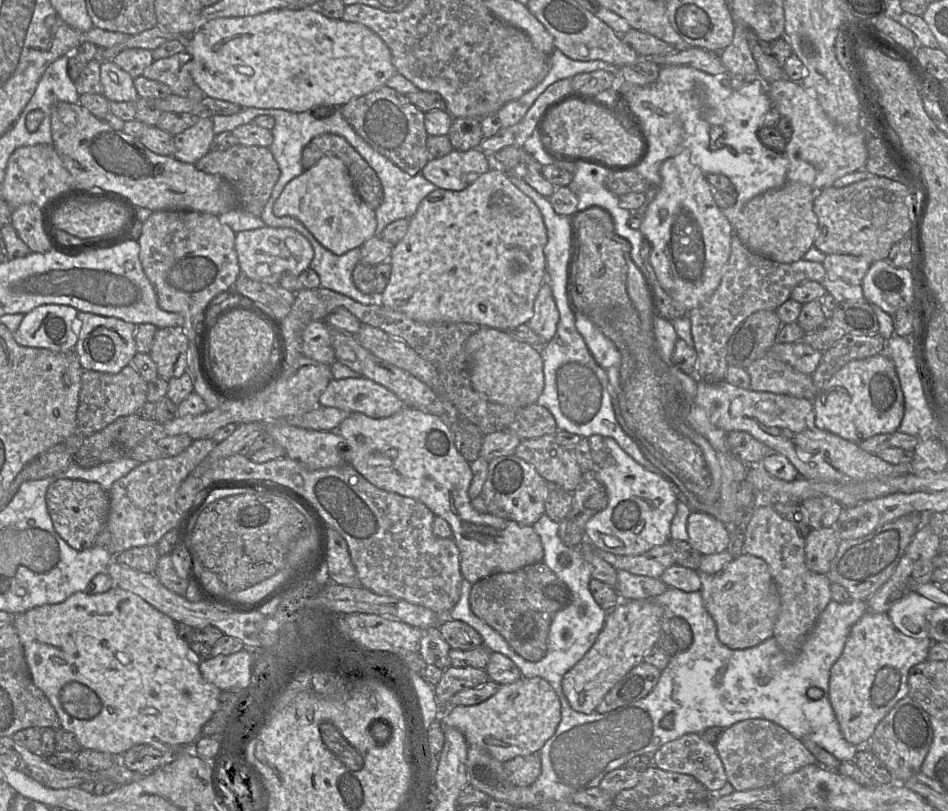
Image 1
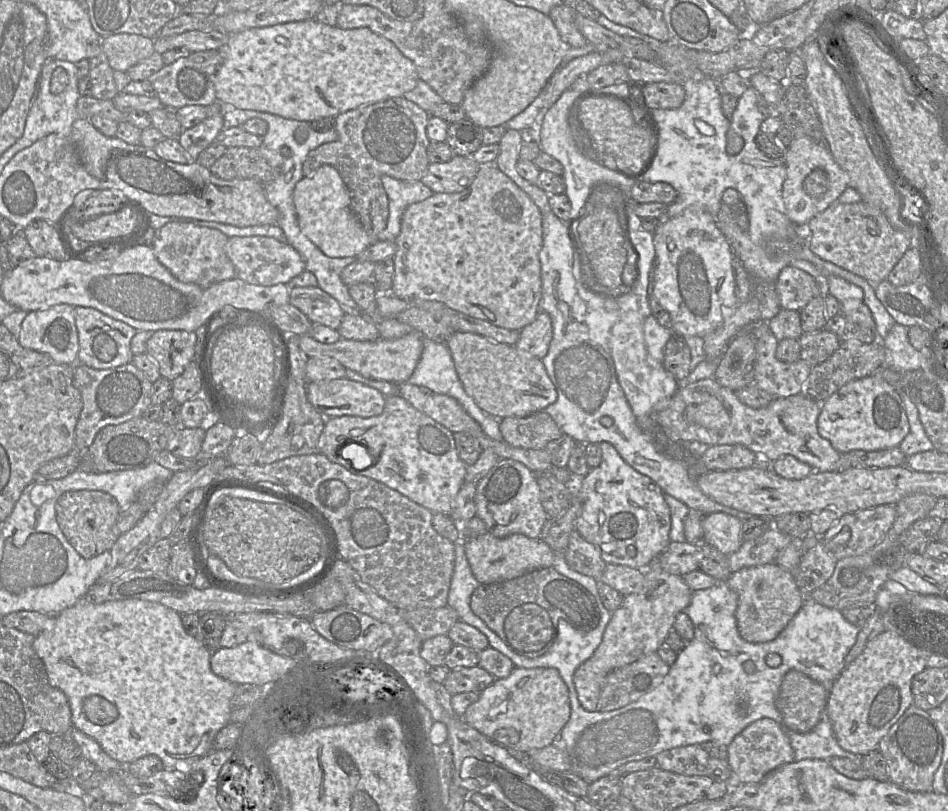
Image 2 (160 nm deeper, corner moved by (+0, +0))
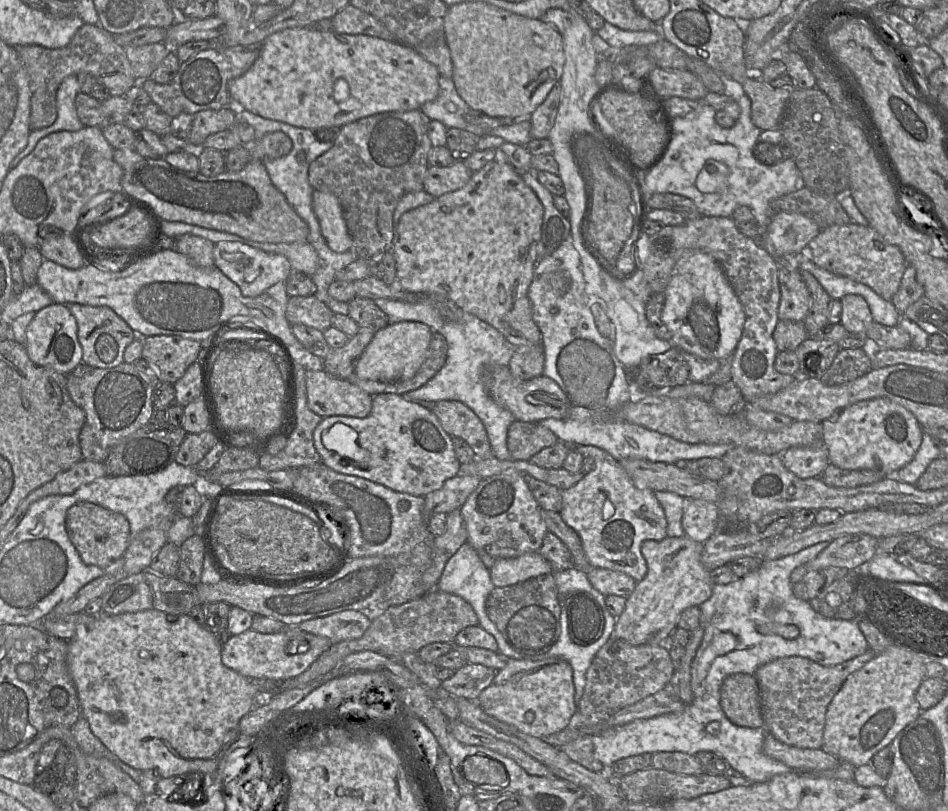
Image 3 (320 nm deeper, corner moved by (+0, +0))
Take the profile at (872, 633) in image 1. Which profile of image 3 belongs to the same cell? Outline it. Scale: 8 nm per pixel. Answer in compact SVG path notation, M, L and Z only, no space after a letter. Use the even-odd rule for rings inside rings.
M892 645L877 654L862 668L852 673L829 704L825 717L822 750L854 767L871 765L875 754L890 746L897 734L921 715L916 693L925 675L925 662L921 654L905 647Z

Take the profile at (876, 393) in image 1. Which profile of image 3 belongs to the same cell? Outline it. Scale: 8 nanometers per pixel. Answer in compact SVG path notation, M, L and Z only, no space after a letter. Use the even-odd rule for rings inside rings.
M886 398L854 403L823 421L822 428L830 464L848 470L873 470L886 476L913 460L925 432L910 411Z

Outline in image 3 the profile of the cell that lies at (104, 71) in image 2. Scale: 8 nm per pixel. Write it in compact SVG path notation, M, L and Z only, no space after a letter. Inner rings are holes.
M85 24L73 36L70 43L62 48L49 49L39 45L16 46L18 56L27 70L31 89L30 131L51 126L57 118L56 94L61 82L69 75L88 73L109 90L111 96L123 96L138 81L134 78L131 65L122 48L114 39L114 35L103 30L99 25Z

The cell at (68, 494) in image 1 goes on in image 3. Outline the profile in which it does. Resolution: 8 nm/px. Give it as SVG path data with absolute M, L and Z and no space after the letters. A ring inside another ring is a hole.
M77 502L66 512L65 527L68 537L86 565L105 568L119 559L127 549L130 528L126 517L91 502Z

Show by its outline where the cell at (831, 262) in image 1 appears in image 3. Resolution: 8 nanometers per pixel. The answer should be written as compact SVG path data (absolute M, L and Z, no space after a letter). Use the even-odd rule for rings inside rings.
M850 294L841 299L841 306L842 325L849 332L867 337L867 331L874 320L866 300L859 295Z

